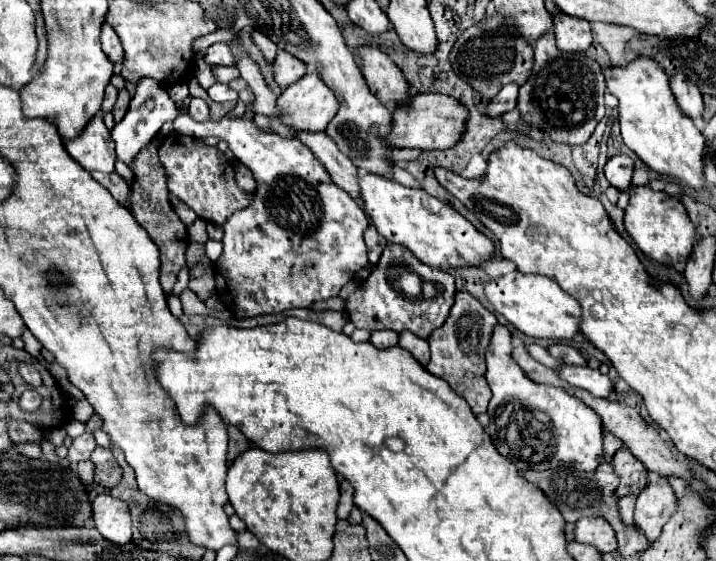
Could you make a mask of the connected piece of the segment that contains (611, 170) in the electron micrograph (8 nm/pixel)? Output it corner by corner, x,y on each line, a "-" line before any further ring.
625,155
611,157
605,165
607,181
619,191
631,187
631,175
633,175
633,159
629,159

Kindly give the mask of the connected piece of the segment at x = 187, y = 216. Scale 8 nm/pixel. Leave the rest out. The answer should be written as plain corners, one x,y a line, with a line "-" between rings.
171,195
171,205
173,205
173,209
175,209
175,213
179,215
179,219
185,223
185,225
191,225
193,221
195,221
195,211
193,209
189,209
181,199
177,199
175,195

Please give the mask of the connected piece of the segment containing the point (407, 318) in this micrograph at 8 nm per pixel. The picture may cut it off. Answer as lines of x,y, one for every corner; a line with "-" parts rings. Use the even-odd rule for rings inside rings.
389,243
383,253
379,263
375,265
373,273
365,279
365,283
347,299
345,303
345,311
351,319
351,323
359,329
367,329
367,331
377,331
377,329
391,329
391,331
411,331
421,339
427,339
431,333
431,327
437,329
445,323
445,319
449,317
451,305
455,299
455,279
451,273
443,271
443,269
433,269
429,265
425,265
423,261
419,261
417,257
413,257
413,253
401,245
-
397,265
405,271
417,273
423,281
423,293
419,295
419,299
409,299
407,295
403,295
399,289
395,289
393,279
389,277
389,267

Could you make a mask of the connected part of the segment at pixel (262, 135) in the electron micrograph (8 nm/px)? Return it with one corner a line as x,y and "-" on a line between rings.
229,111
219,121
198,125
187,113
175,119
175,131
181,135
197,138
219,137
227,141
235,159
243,163
255,177
257,189
251,205
235,211
223,225
223,255
215,263
217,295
223,305
235,317
255,317
263,313
281,313
295,307
311,307
315,301
331,299
339,295
341,287
353,279
353,275
367,265
367,247
363,243
363,233
369,227
369,219
357,201
343,189
339,189
329,173
315,161
313,153
297,139
285,139
279,133
261,131
253,123
253,113
237,117

